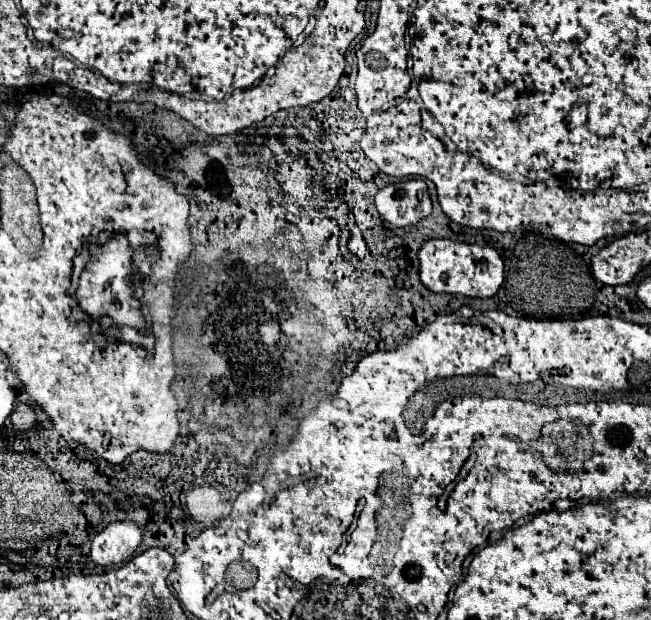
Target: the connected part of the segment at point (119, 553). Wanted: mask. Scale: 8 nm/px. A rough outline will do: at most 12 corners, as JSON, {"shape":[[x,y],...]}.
{"shape":[[112,522],[92,540],[100,566],[124,564],[142,542],[136,522]]}

